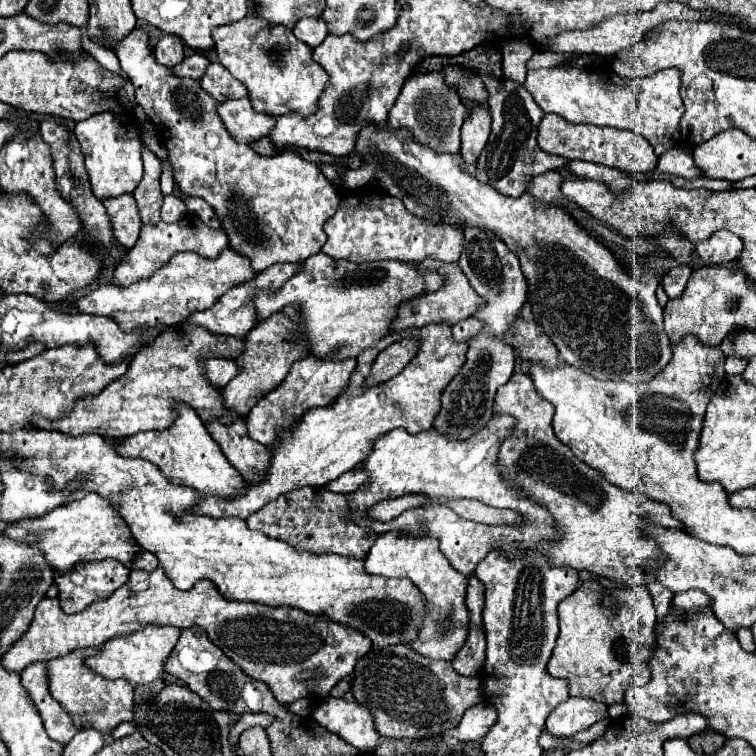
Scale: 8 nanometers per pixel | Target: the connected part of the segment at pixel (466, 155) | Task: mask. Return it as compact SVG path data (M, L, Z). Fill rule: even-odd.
M482 106L472 108L462 126L462 150L460 156L466 164L476 164L490 136L490 112Z

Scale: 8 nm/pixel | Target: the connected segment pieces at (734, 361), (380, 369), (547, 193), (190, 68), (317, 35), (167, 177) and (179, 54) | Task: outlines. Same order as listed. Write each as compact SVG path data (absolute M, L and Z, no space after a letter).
M728 356L726 358L726 374L742 374L742 370L746 370L748 360L738 358L738 356Z
M400 340L392 346L388 346L386 350L382 350L376 358L376 362L372 364L370 376L364 382L364 388L372 388L378 386L386 380L390 380L392 376L396 376L398 372L402 372L402 368L412 360L412 356L418 350L418 342L416 340Z
M546 172L546 174L540 174L530 180L528 192L536 198L536 202L544 202L544 204L548 204L548 202L564 204L566 202L566 206L576 208L574 204L564 200L564 196L560 194L560 184L562 184L562 176L558 172Z
M192 54L192 56L184 58L176 68L172 68L172 74L180 76L180 78L188 76L188 78L200 80L200 78L204 76L204 72L206 72L208 64L210 64L210 62L208 62L208 58L204 58L202 54Z
M302 18L294 28L294 36L314 48L328 36L328 28L322 18Z
M162 162L162 176L160 176L160 186L162 186L162 194L172 194L174 188L174 176L172 176L172 168L170 162Z
M162 32L156 46L154 46L154 56L156 56L158 64L164 64L168 68L176 66L184 58L184 44L182 44L180 36L170 34L170 32Z

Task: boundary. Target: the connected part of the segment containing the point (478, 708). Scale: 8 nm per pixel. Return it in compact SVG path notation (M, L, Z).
M476 704L468 708L458 726L442 732L442 738L458 738L458 740L482 740L496 720L496 710L490 704Z

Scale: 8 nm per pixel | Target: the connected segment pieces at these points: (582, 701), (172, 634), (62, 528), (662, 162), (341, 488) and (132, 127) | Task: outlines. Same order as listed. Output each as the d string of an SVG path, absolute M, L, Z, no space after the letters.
M568 698L550 712L546 720L546 732L572 738L604 718L608 718L606 704L590 698Z
M146 626L144 630L136 630L136 634L130 636L126 634L120 638L112 638L112 642L104 642L104 646L100 646L100 650L94 656L88 656L84 662L88 668L92 668L96 674L104 678L124 678L132 684L150 684L160 674L164 674L162 670L164 658L168 658L178 636L180 636L178 628Z
M94 492L86 494L82 500L62 504L60 508L52 510L42 518L12 522L6 526L4 536L12 540L26 540L28 536L36 536L36 540L32 540L30 546L38 548L44 554L46 562L52 566L52 570L60 574L70 572L78 562L106 558L118 560L130 570L154 570L158 566L156 556L134 542L126 522L114 512L110 502Z
M672 148L672 150L668 150L664 156L660 156L656 168L660 168L660 172L684 176L684 178L698 178L700 176L698 168L692 162L690 152L684 150L684 148Z
M350 470L344 476L330 482L328 490L332 490L332 492L352 492L352 490L356 490L358 486L362 486L366 482L368 482L368 478L364 476L362 470Z
M102 112L98 116L90 116L78 122L74 134L84 152L86 172L90 176L92 192L98 200L134 192L134 188L142 180L141 129L134 118L112 116L108 112Z

